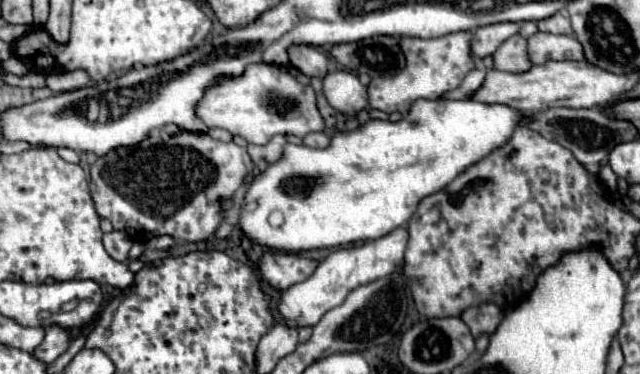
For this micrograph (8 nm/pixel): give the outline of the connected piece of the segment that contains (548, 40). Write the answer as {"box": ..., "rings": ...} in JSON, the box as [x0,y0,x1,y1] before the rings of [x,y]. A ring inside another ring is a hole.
{"box":[528,33,584,65],"rings":[[[536,33],[528,39],[528,55],[534,65],[546,63],[548,59],[572,59],[584,61],[582,45],[576,37],[552,35],[552,33]]]}

